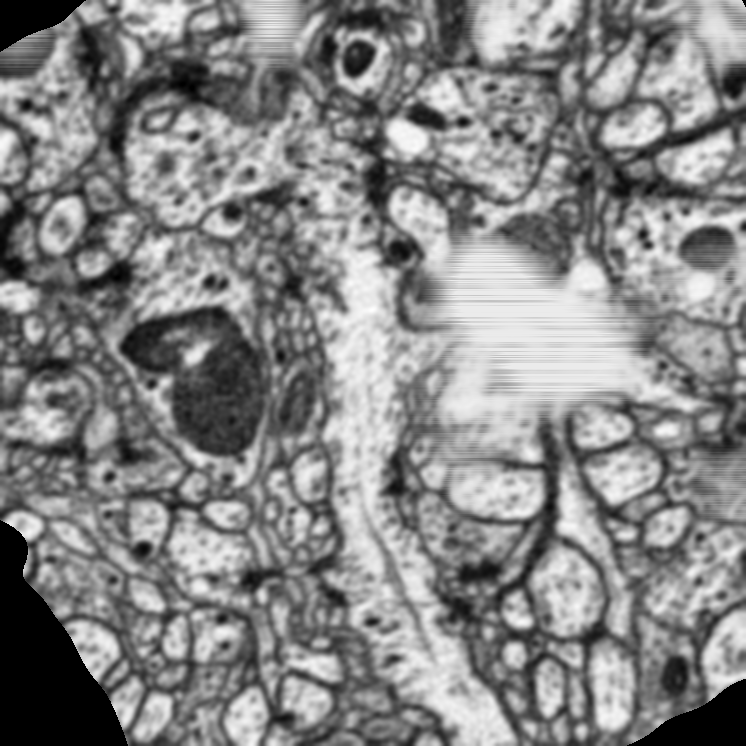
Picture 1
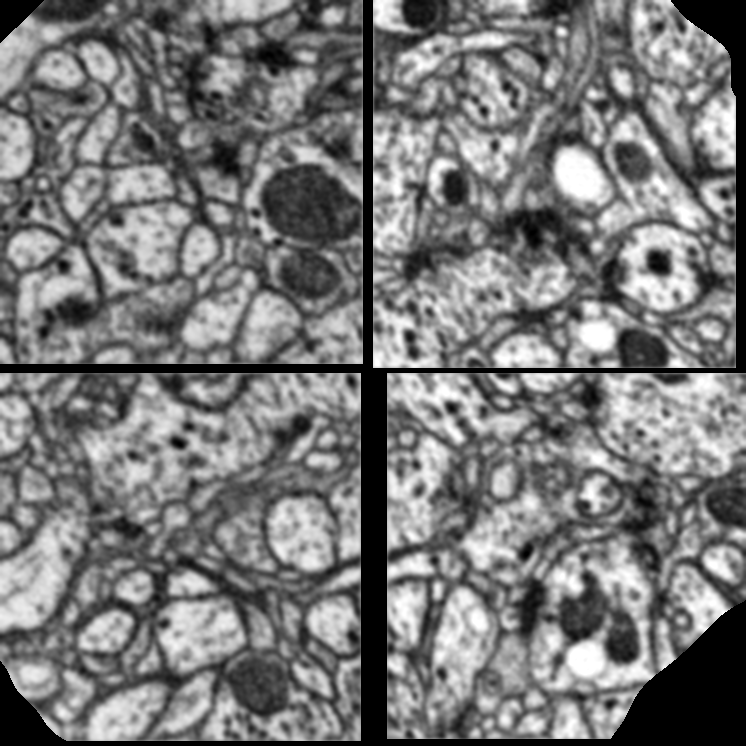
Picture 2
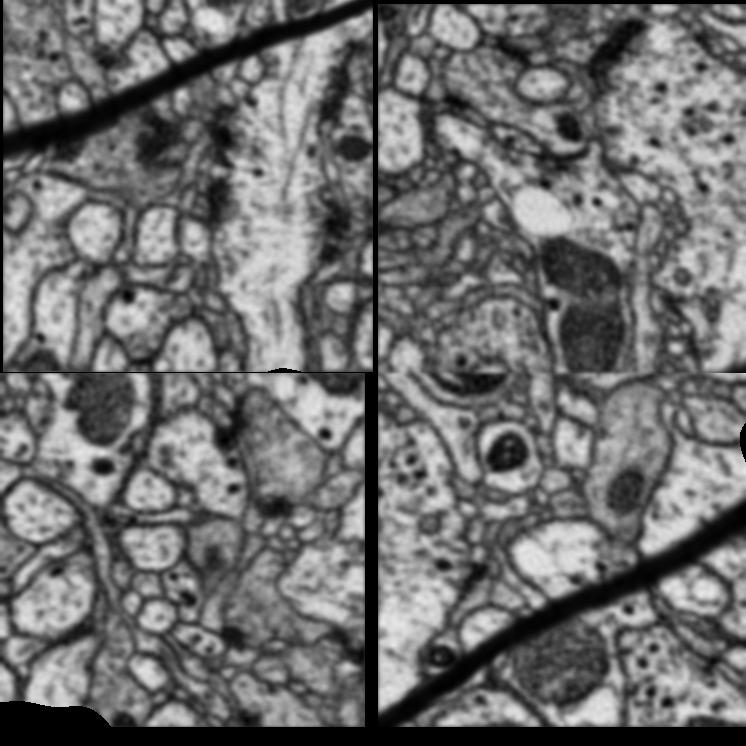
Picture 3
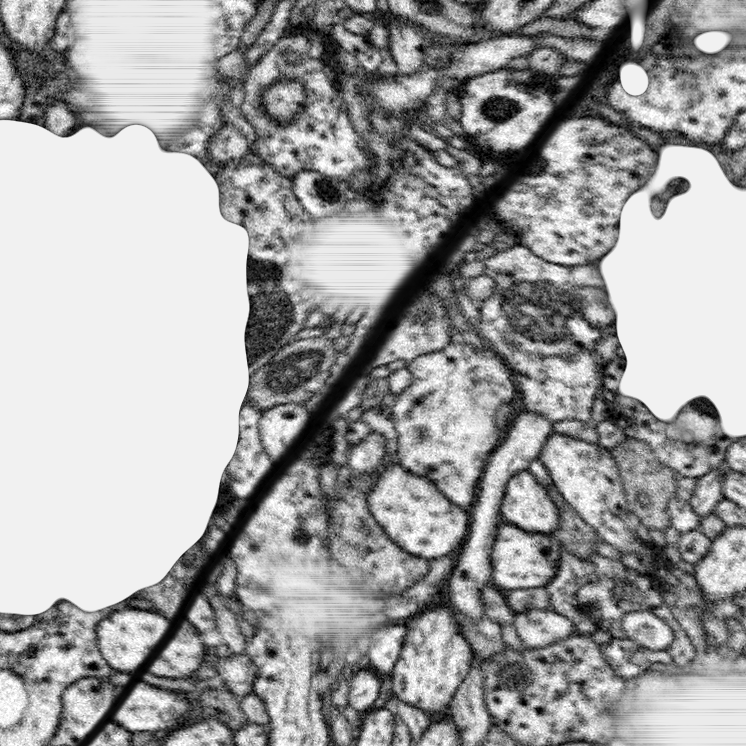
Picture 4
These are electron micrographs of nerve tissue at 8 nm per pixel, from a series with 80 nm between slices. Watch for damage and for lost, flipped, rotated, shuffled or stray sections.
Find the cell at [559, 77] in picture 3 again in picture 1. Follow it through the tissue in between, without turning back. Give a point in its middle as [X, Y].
[61, 227]

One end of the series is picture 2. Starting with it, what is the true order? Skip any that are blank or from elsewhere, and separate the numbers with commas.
2, 4, 1, 3

